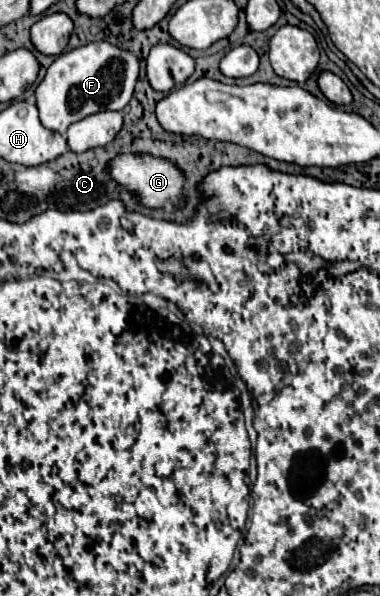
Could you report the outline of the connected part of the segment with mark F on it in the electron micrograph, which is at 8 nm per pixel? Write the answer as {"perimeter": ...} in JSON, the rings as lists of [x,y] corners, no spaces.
{"perimeter":[[[92,42],[60,54],[34,90],[42,126],[64,134],[70,124],[90,114],[102,110],[122,110],[132,98],[138,72],[138,58],[128,50],[112,46],[110,42]]]}

